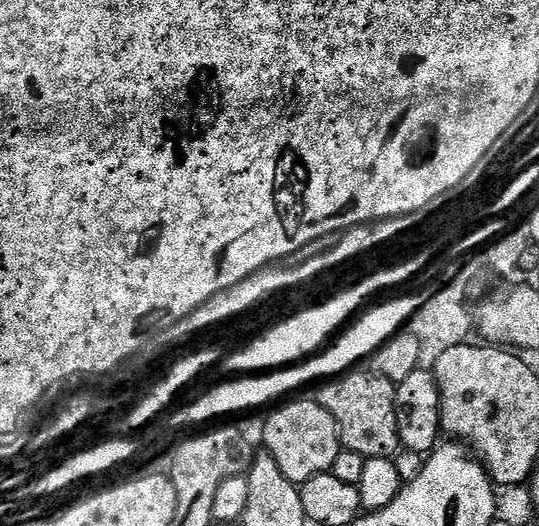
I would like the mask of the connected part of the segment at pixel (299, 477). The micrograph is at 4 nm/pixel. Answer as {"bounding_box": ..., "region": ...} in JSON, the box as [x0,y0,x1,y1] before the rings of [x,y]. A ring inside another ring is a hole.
{"bounding_box":[262,400,342,487],"region":[[[317,400],[310,401],[294,401],[291,405],[286,405],[283,409],[278,409],[266,421],[266,430],[263,431],[262,437],[266,440],[264,445],[265,452],[272,455],[272,459],[276,459],[280,471],[284,471],[284,475],[288,475],[288,479],[292,479],[292,483],[301,487],[308,479],[312,479],[321,473],[329,473],[336,463],[336,455],[342,452],[342,439],[338,436],[338,424],[336,419],[332,419],[332,415],[328,415],[328,411],[324,411],[324,407],[318,405]]]}

